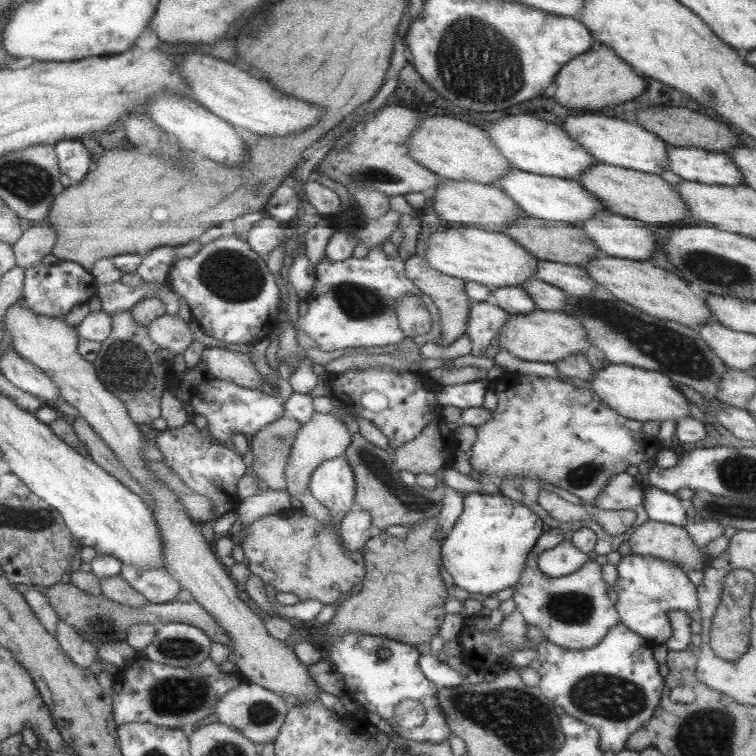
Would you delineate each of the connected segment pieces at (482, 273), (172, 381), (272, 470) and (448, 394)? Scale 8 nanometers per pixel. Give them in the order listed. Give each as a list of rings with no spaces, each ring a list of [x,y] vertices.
[[[451,225],[450,229],[438,230],[426,239],[426,261],[432,269],[442,274],[485,284],[491,289],[503,286],[522,286],[524,281],[536,277],[538,258],[522,248],[503,231],[494,232],[476,227]]]
[[[131,311],[112,315],[110,336],[101,342],[101,349],[93,361],[106,389],[126,404],[135,423],[149,424],[160,417],[160,398],[164,390],[172,390],[179,382],[174,370],[174,355],[168,348],[160,348],[149,336],[146,325],[136,323]]]
[[[286,414],[267,424],[252,438],[249,460],[253,474],[262,479],[271,490],[287,490],[285,469],[290,450],[302,423]]]
[[[484,378],[466,384],[444,385],[440,392],[436,392],[438,403],[458,408],[474,408],[484,404],[484,396],[488,392],[489,379]]]

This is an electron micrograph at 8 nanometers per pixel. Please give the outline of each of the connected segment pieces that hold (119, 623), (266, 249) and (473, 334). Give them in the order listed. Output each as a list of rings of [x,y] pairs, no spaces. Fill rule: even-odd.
[[[56,582],[56,584],[42,588],[42,590],[48,598],[49,604],[57,613],[58,620],[70,624],[86,641],[96,645],[99,649],[108,642],[116,643],[118,641],[127,641],[128,629],[134,624],[154,624],[157,621],[161,621],[163,623],[183,622],[197,626],[210,637],[212,642],[221,642],[222,644],[228,645],[231,650],[234,650],[232,644],[230,644],[230,638],[228,638],[226,630],[195,601],[188,603],[171,601],[165,604],[148,602],[141,608],[132,608],[119,604],[118,602],[110,601],[103,594],[101,596],[90,597],[87,592],[84,592],[84,590],[78,588],[71,582]]]
[[[265,216],[254,224],[245,239],[259,255],[266,258],[276,246],[287,239],[289,232],[289,229],[280,225],[279,220]]]
[[[480,302],[470,307],[468,317],[468,338],[472,343],[471,354],[484,356],[492,338],[496,338],[504,323],[510,319],[510,313],[491,302]]]

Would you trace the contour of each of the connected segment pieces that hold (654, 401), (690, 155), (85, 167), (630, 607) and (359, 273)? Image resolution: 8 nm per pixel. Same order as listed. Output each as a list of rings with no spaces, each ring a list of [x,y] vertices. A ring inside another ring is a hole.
[[[610,363],[602,369],[595,369],[590,379],[592,390],[606,402],[612,410],[626,418],[640,422],[672,420],[678,422],[690,416],[690,400],[678,390],[678,386],[663,372],[640,369],[638,367]]]
[[[673,145],[668,149],[668,166],[684,181],[718,186],[746,184],[736,162],[726,153]]]
[[[64,139],[58,141],[54,148],[59,160],[59,168],[73,183],[82,182],[90,172],[92,156],[78,139]]]
[[[632,553],[622,556],[617,571],[614,590],[618,593],[618,603],[615,606],[621,623],[630,630],[646,638],[652,646],[665,644],[673,632],[668,615],[671,611],[682,610],[690,616],[692,633],[702,634],[703,616],[699,608],[697,586],[690,581],[682,566],[662,558]]]
[[[384,248],[369,249],[365,258],[348,258],[342,262],[330,260],[325,255],[315,266],[316,284],[308,294],[308,311],[296,320],[295,328],[308,334],[320,350],[342,350],[342,348],[370,346],[388,346],[406,340],[408,336],[400,328],[396,301],[406,295],[424,296],[421,290],[406,276],[405,262],[396,252],[387,252]]]

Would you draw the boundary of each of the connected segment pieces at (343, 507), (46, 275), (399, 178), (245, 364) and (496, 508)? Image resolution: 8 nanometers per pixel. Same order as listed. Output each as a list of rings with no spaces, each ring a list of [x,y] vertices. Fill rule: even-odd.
[[[344,455],[320,464],[309,483],[312,497],[340,517],[356,508],[356,486],[352,466]]]
[[[59,260],[55,264],[36,264],[25,270],[25,280],[21,300],[34,314],[64,321],[64,316],[78,304],[90,301],[98,293],[98,282],[90,271],[79,262]]]
[[[400,104],[382,108],[373,118],[357,124],[354,139],[350,139],[340,149],[332,149],[320,162],[318,172],[330,176],[329,180],[340,182],[345,187],[372,188],[388,197],[409,192],[423,192],[430,197],[434,196],[442,178],[416,162],[408,150],[408,137],[418,127],[418,116],[408,106]]]
[[[205,347],[201,360],[212,376],[252,390],[262,390],[264,376],[256,370],[249,353],[233,352],[224,347]]]
[[[472,492],[464,497],[463,512],[454,524],[453,530],[445,536],[442,544],[442,564],[452,575],[455,586],[466,592],[479,593],[484,598],[498,593],[500,590],[515,586],[520,580],[527,563],[528,553],[543,534],[543,521],[528,506],[523,506],[500,494]]]

